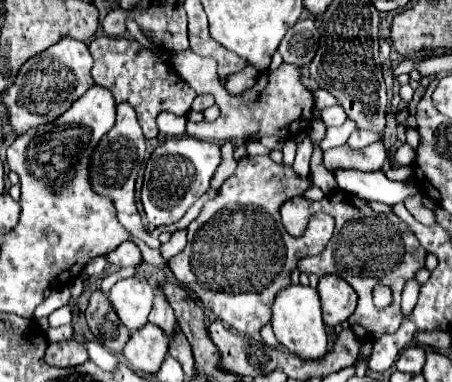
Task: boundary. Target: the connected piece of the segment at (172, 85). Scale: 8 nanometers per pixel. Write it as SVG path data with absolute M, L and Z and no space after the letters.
M99 35L89 43L89 51L93 55L91 75L93 75L95 83L111 89L117 103L127 101L135 107L139 125L147 139L157 137L155 117L161 111L171 111L171 113L183 115L191 109L191 103L197 93L187 83L181 83L179 75L173 73L173 67L169 63L159 59L153 51L145 49L137 39Z

